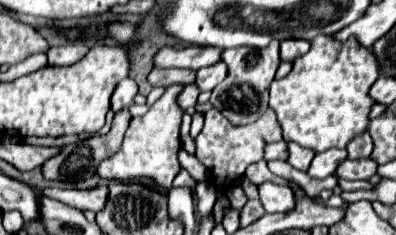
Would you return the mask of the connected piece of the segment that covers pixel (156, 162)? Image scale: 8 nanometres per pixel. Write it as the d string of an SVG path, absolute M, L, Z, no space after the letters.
M172 84L164 90L164 94L150 106L144 116L136 116L130 120L130 126L124 134L124 142L120 150L108 158L104 158L96 174L104 180L124 180L124 178L152 178L164 190L172 188L174 176L180 172L178 164L178 150L180 150L180 122L182 122L182 108L178 106L176 98L184 86Z

